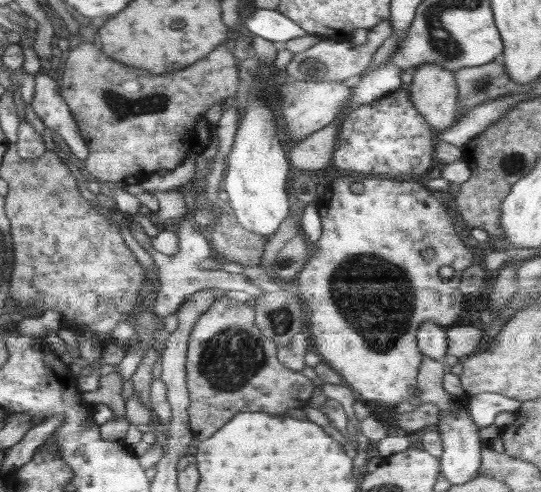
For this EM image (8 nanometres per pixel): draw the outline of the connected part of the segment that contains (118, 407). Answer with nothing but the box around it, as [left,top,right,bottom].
[84,372,127,418]

